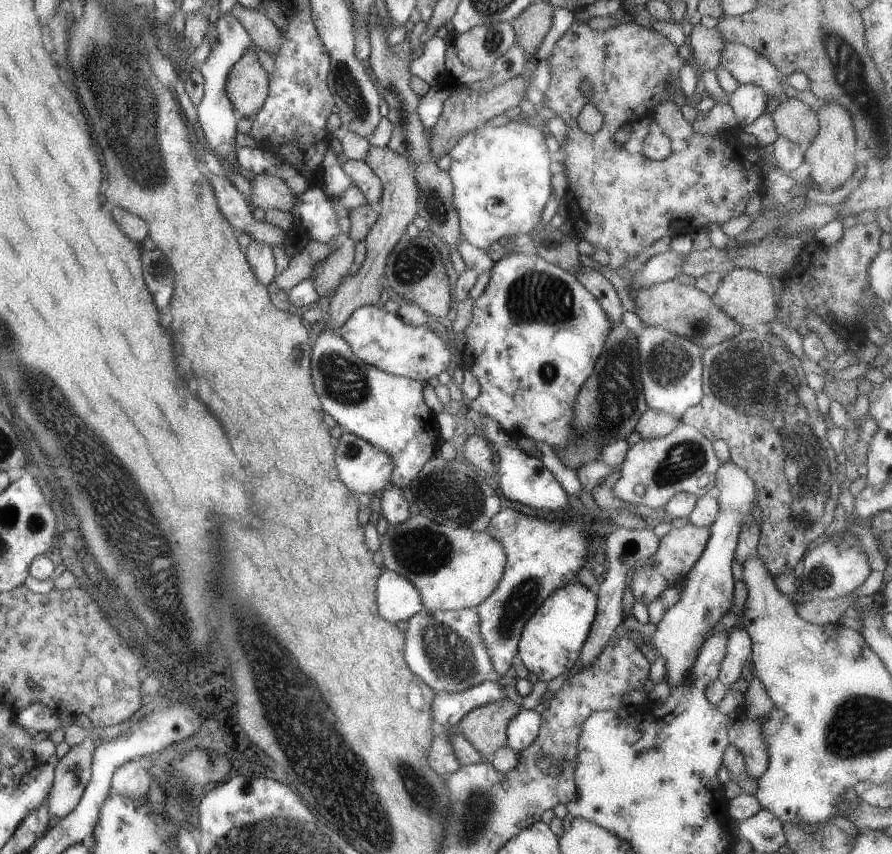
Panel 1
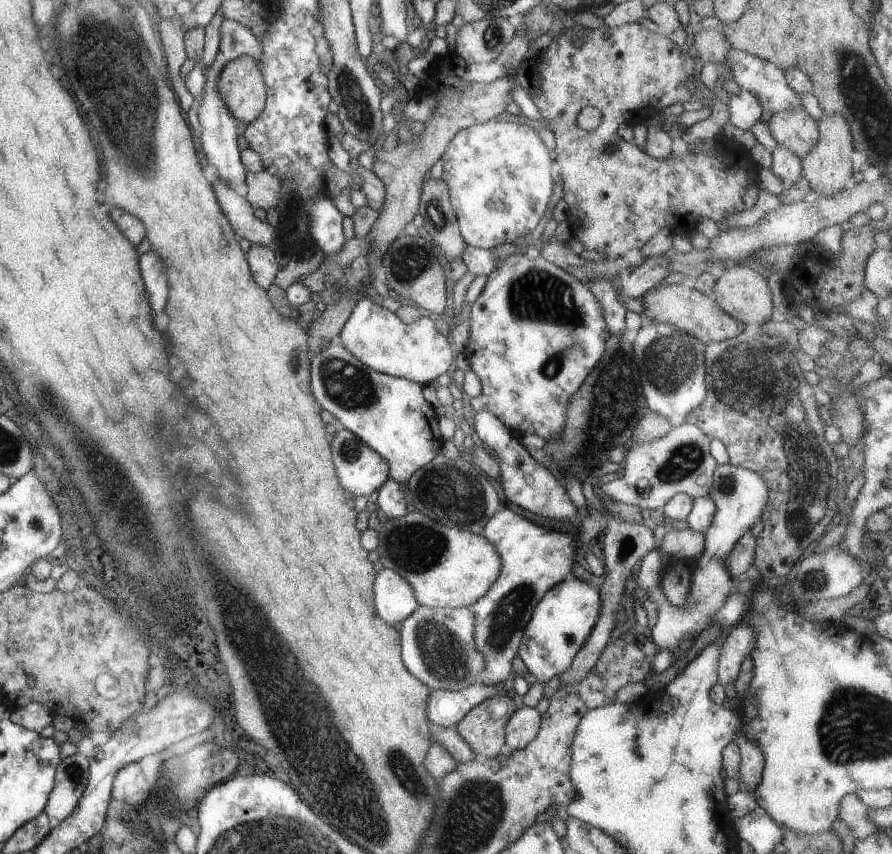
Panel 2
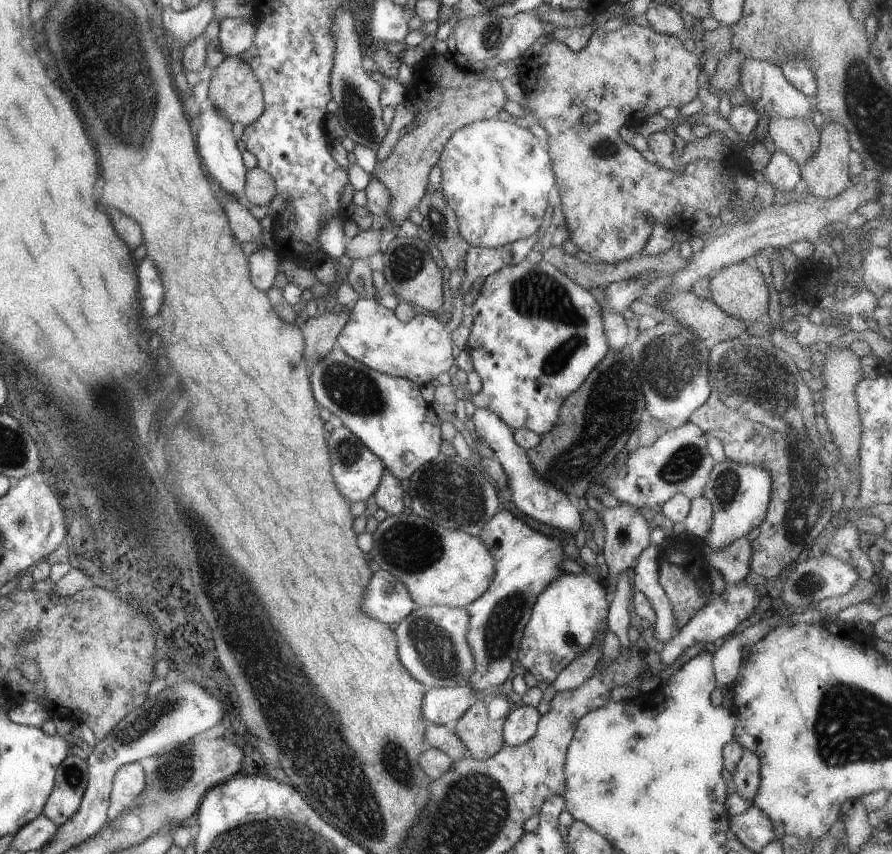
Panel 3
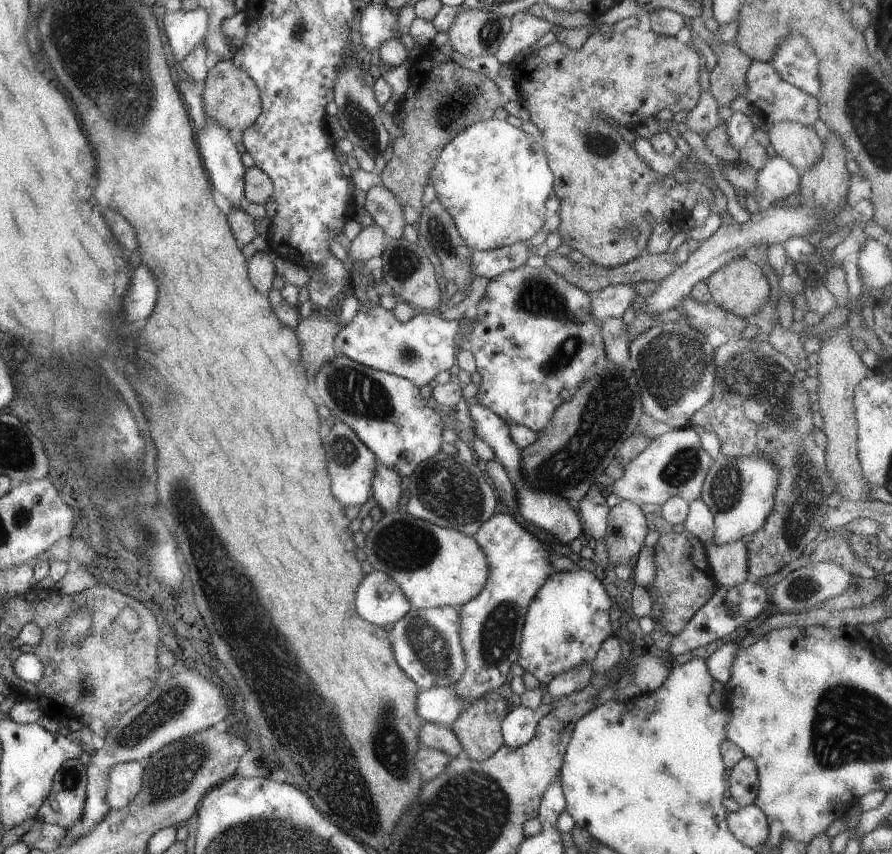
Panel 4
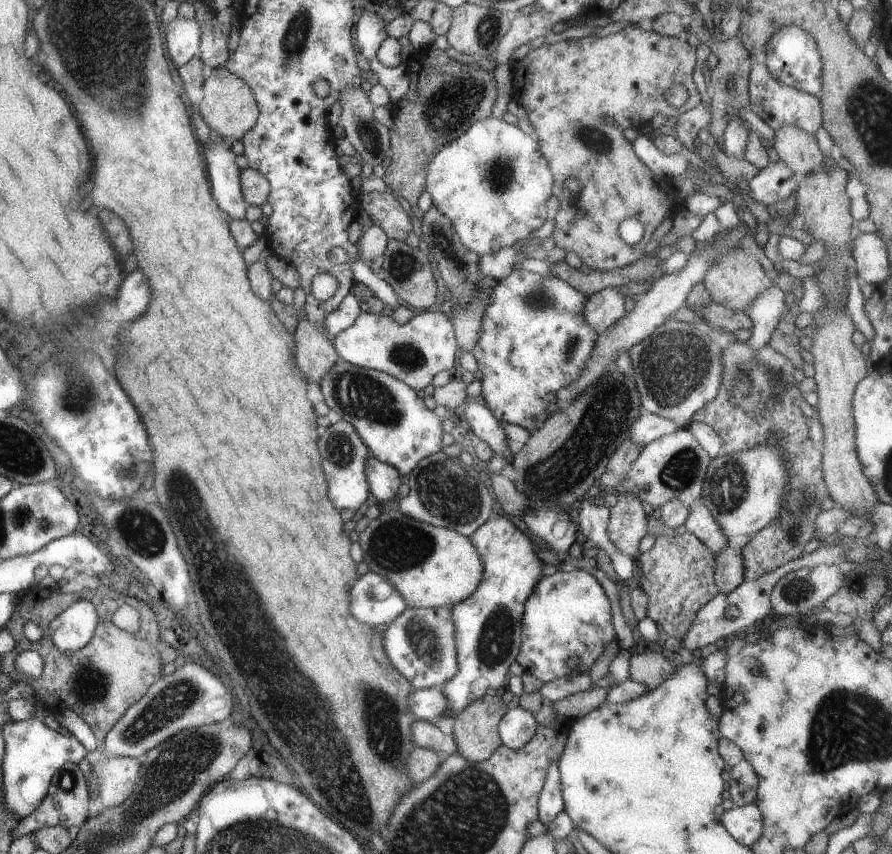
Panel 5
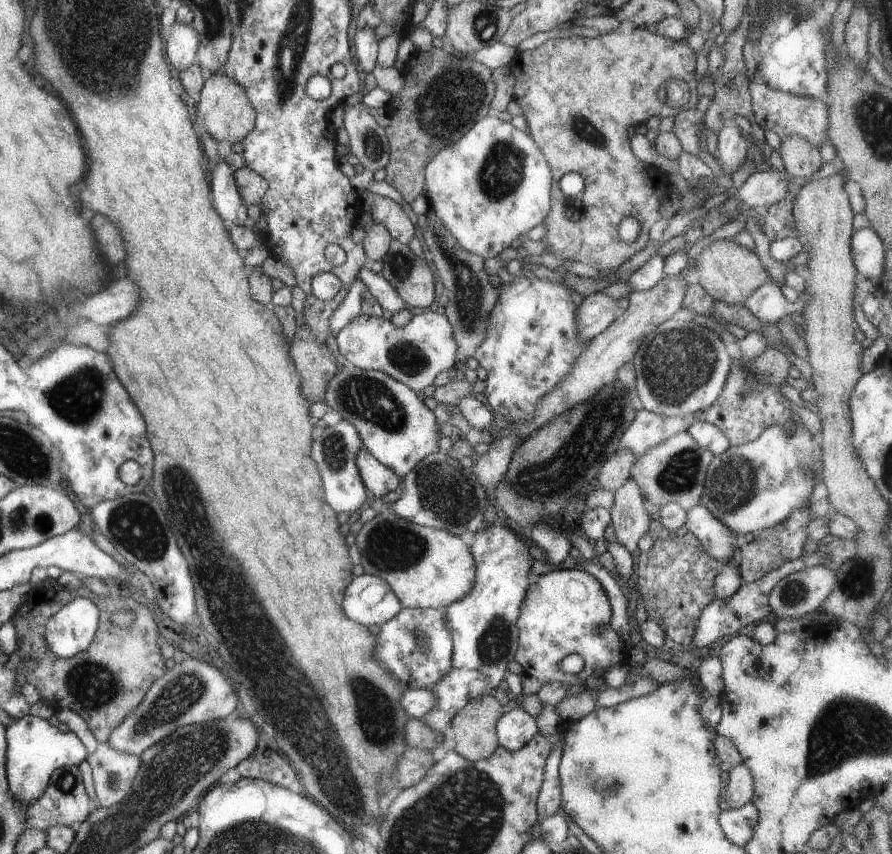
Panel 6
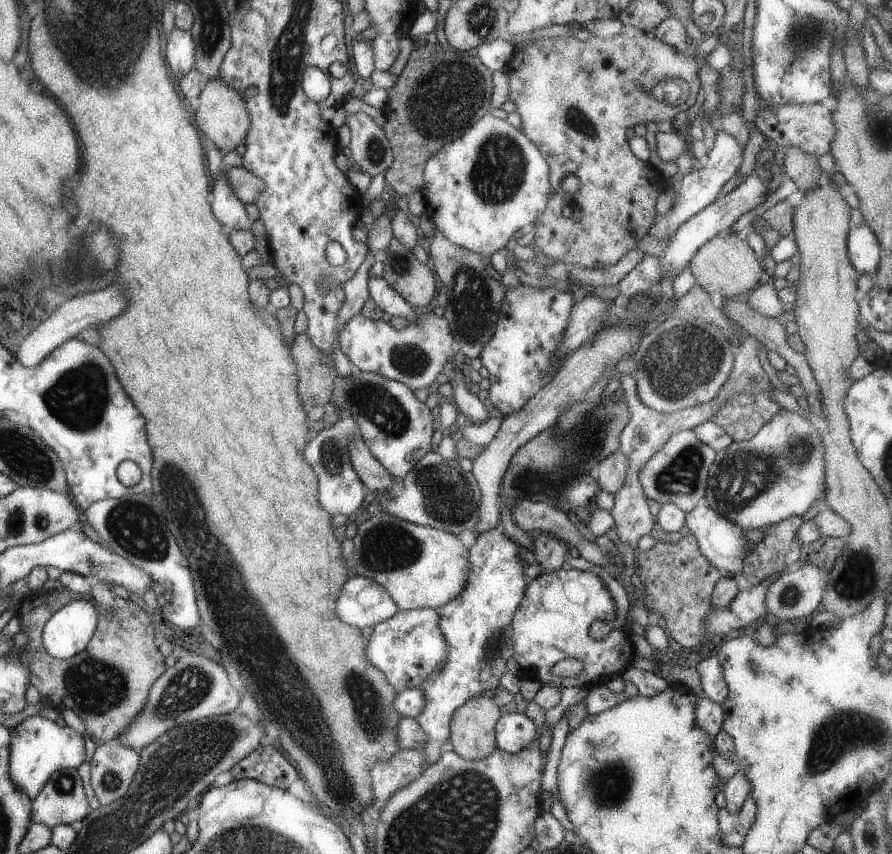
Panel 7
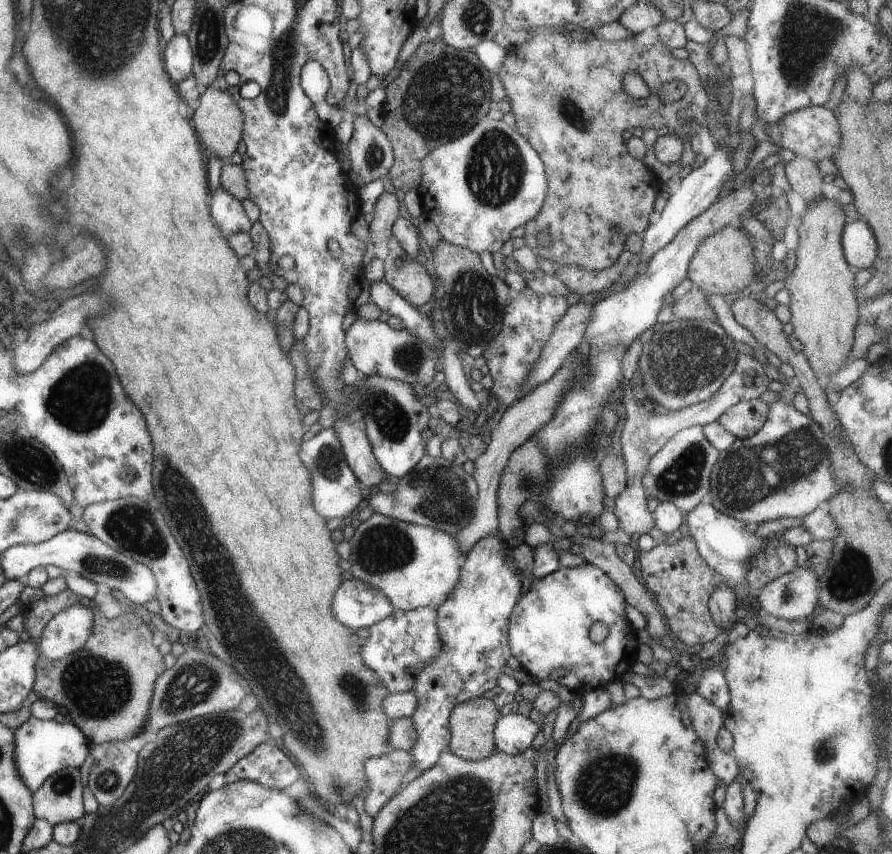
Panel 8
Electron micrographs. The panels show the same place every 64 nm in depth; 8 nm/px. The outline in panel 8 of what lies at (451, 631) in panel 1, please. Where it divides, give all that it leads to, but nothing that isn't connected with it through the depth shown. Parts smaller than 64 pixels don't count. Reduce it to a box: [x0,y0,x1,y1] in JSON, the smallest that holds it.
[360,607,440,693]

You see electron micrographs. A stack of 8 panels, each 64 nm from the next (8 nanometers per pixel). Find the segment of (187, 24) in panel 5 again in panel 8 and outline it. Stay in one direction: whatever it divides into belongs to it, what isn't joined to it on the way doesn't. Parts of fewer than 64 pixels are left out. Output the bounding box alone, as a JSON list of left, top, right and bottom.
[163,33,193,86]

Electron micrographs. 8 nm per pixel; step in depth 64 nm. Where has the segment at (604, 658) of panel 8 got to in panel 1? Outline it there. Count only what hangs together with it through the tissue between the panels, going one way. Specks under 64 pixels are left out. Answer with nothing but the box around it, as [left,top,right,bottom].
[518,581,597,681]

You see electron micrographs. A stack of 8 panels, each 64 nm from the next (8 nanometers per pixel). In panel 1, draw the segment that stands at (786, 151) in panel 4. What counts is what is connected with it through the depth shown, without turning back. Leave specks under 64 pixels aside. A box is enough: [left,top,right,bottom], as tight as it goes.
[770,98,818,151]

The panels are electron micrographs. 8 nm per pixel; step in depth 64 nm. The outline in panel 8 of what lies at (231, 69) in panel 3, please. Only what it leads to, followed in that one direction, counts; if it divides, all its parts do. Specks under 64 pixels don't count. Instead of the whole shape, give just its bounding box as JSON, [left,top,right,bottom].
[192,86,243,162]

